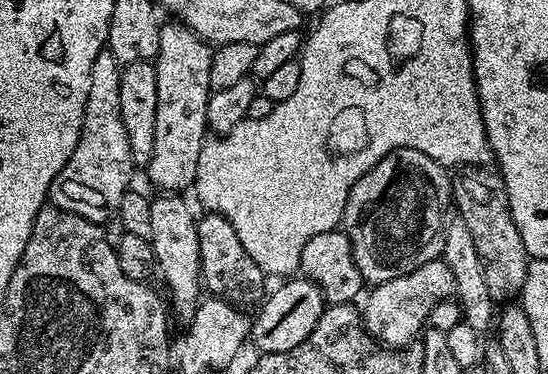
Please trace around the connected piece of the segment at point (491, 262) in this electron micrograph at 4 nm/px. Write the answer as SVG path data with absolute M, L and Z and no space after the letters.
M485 165L462 166L451 179L451 203L475 241L490 297L494 304L505 305L520 296L531 260L523 245L523 237L519 237L519 229L511 217L505 183L496 170L489 169Z

